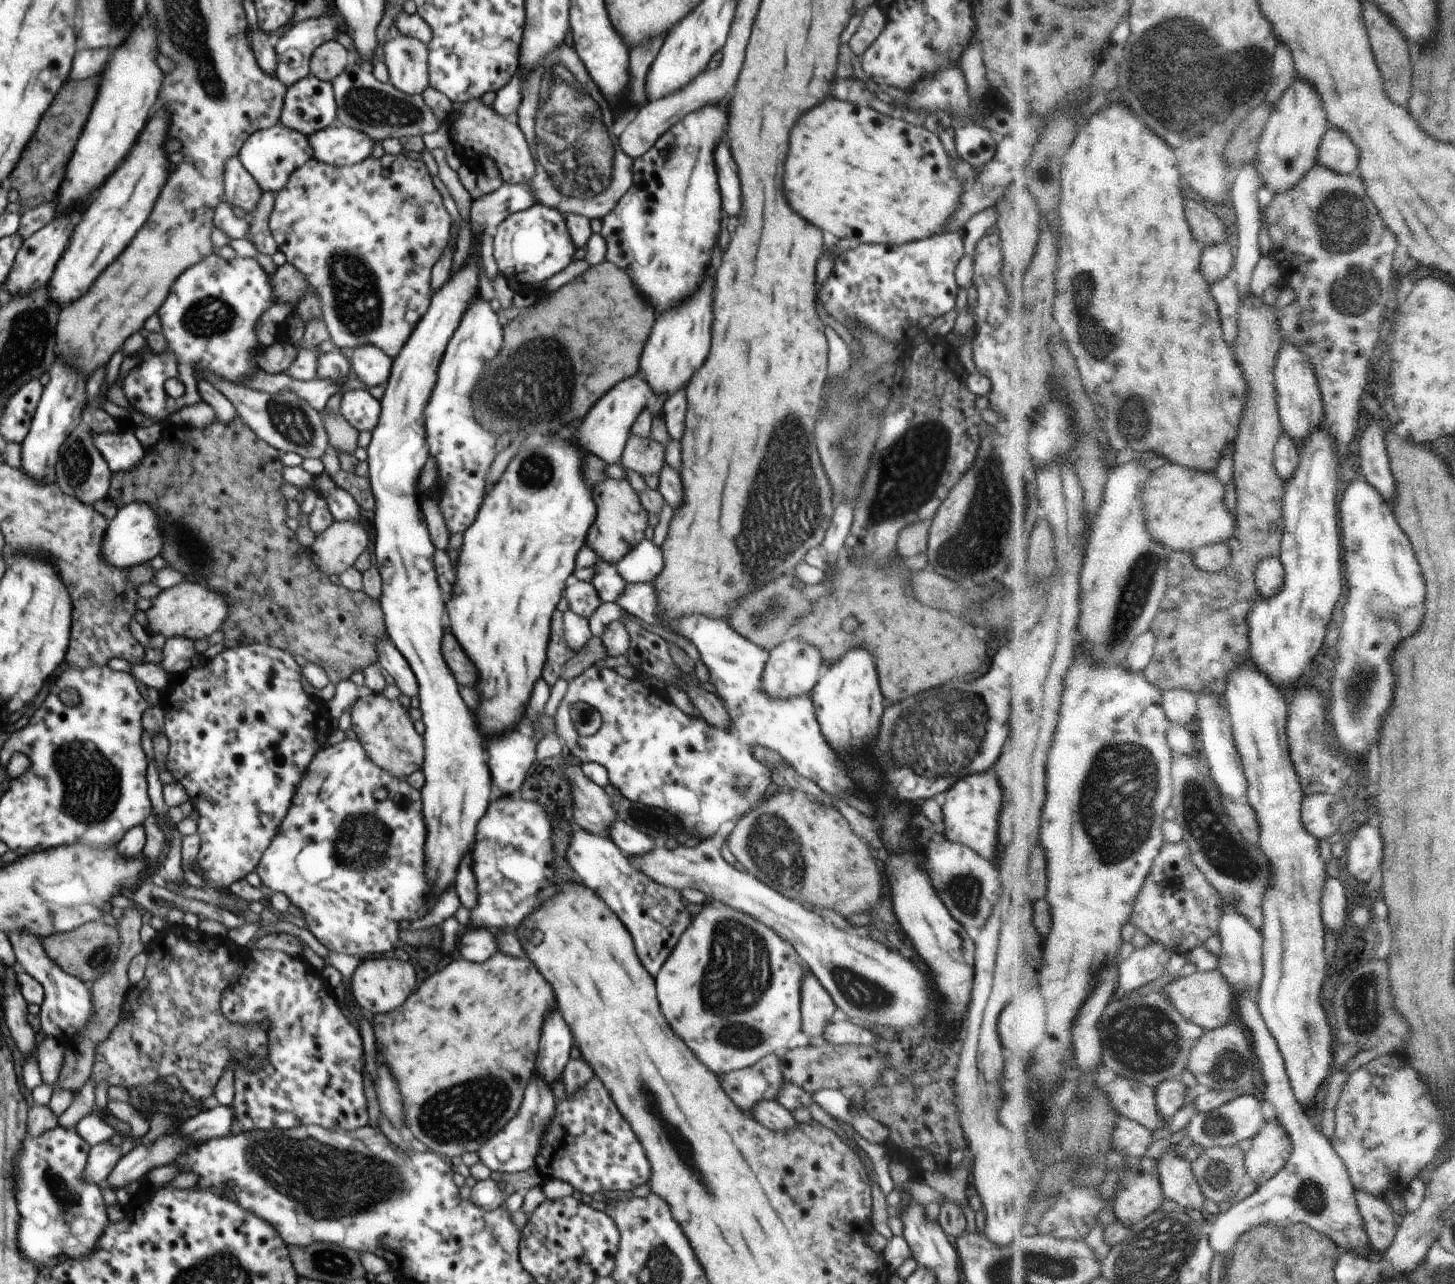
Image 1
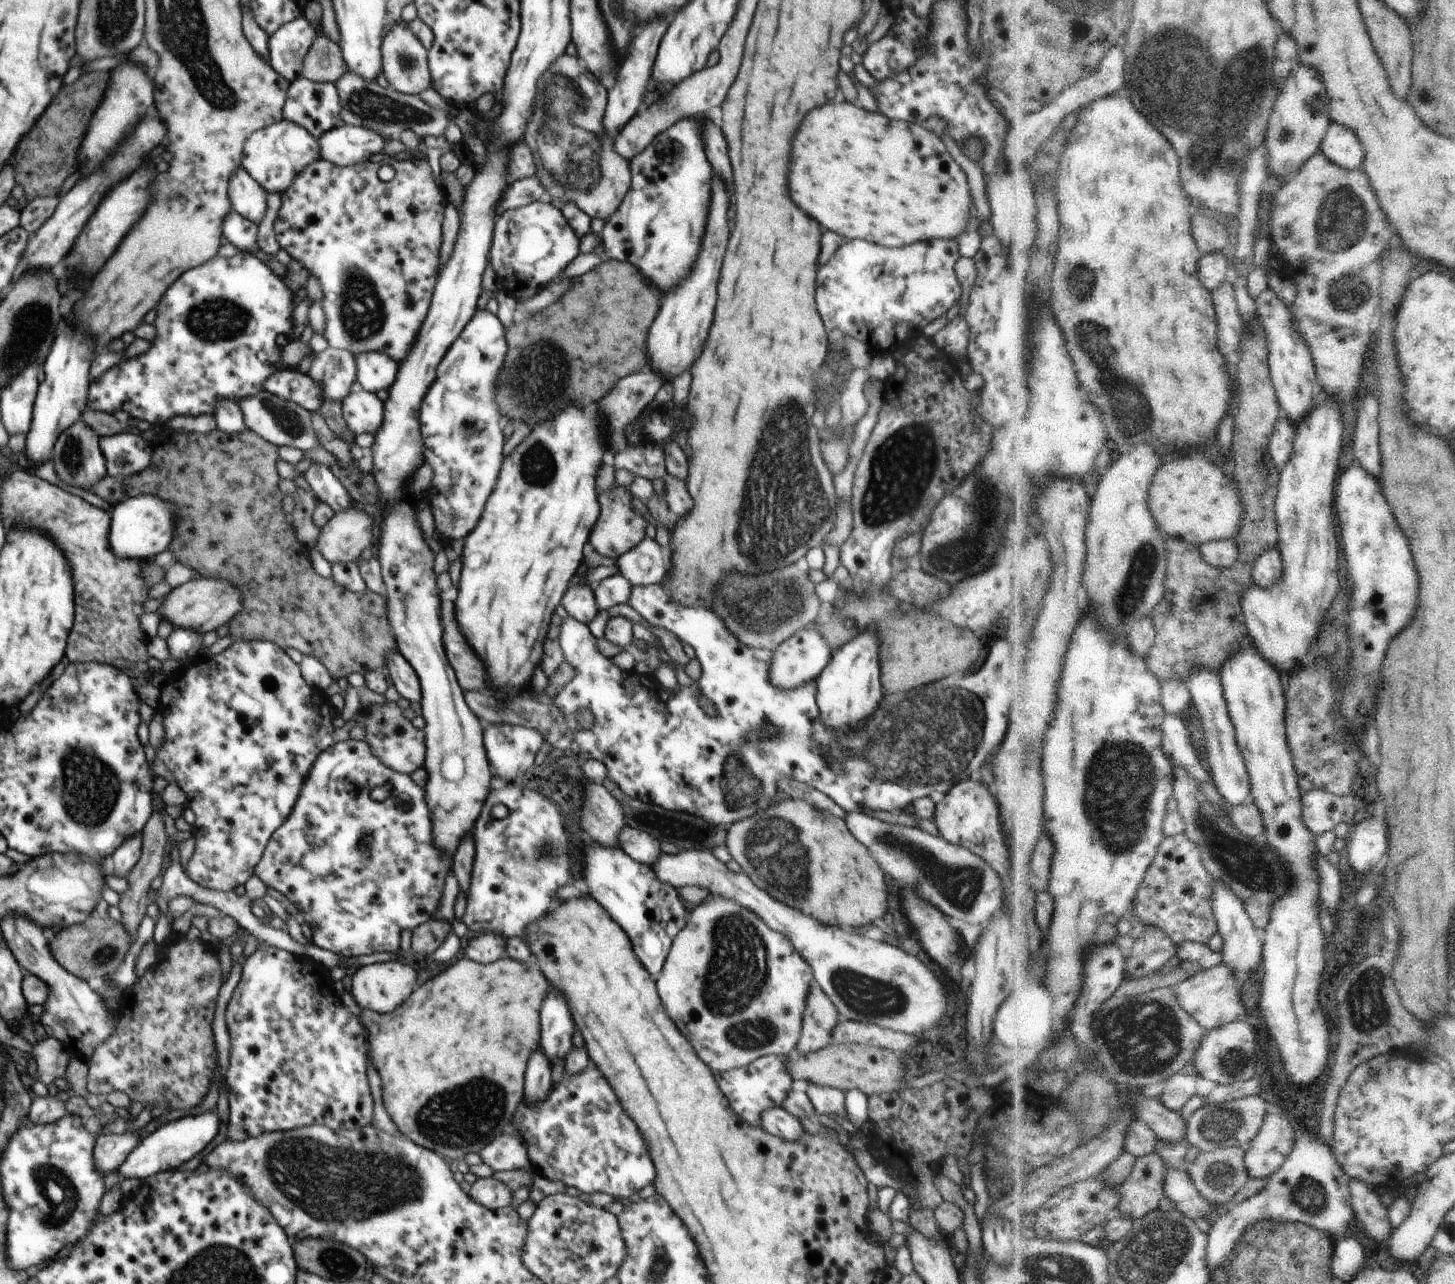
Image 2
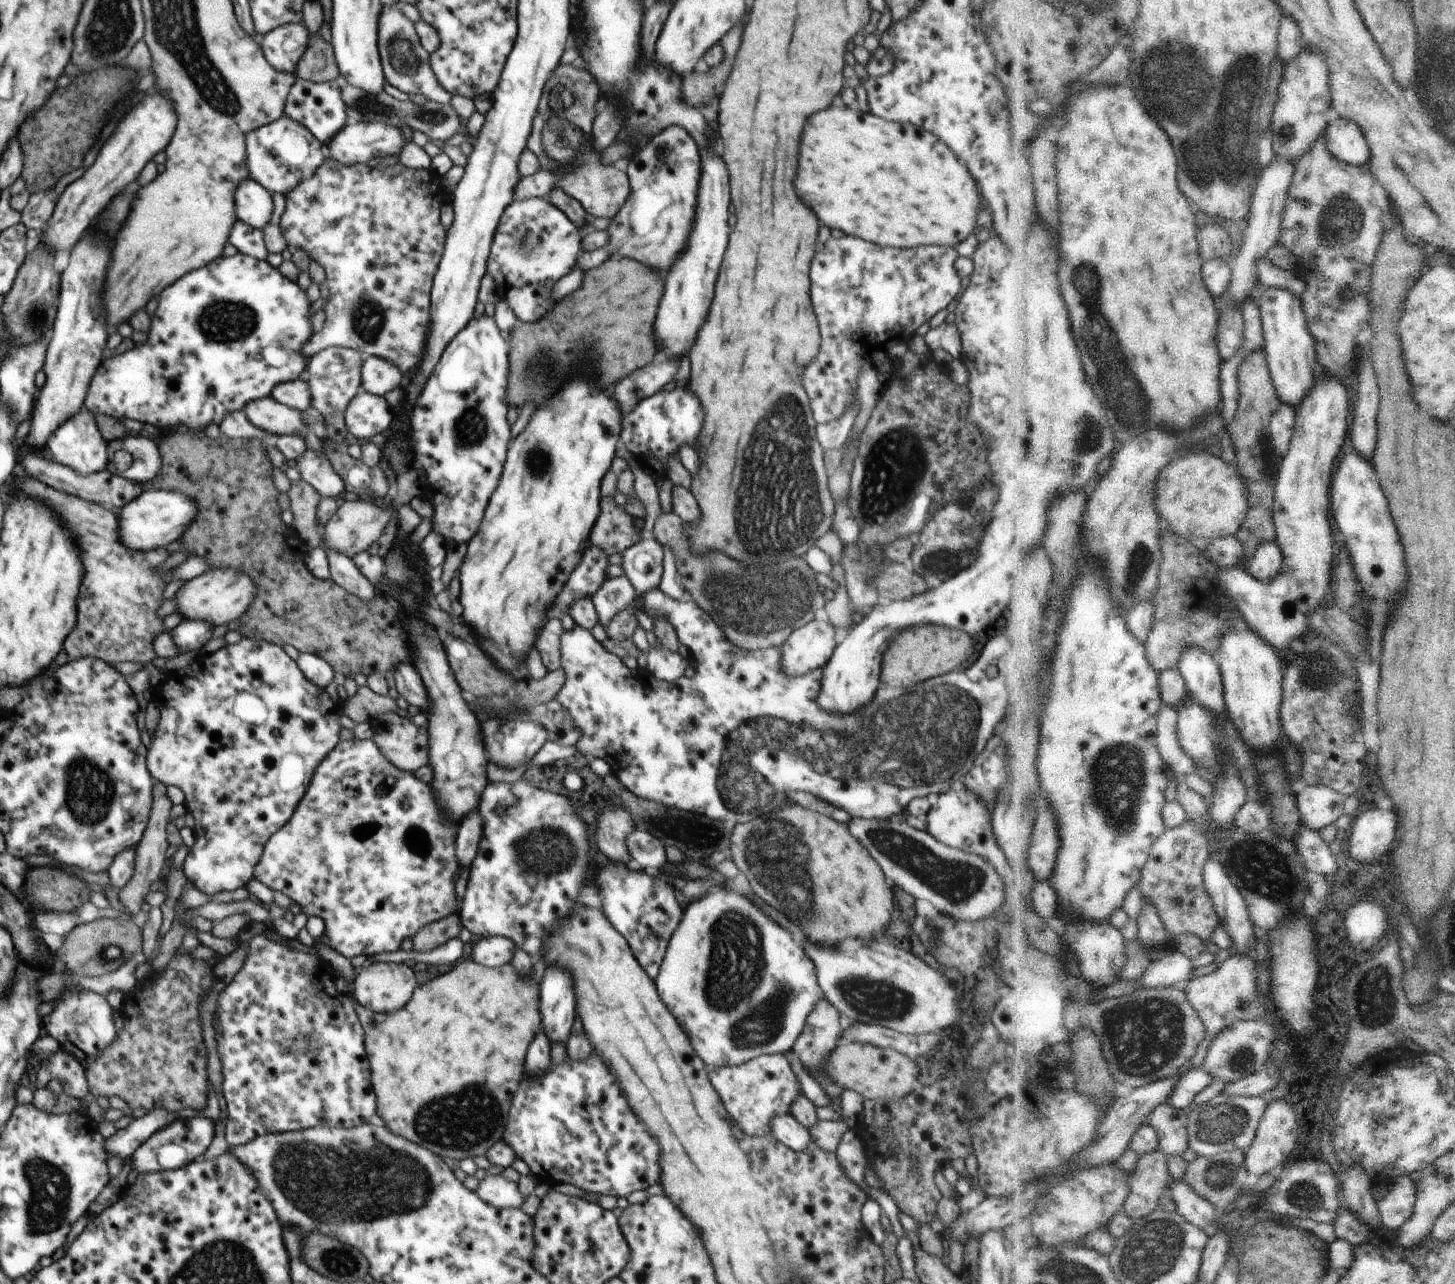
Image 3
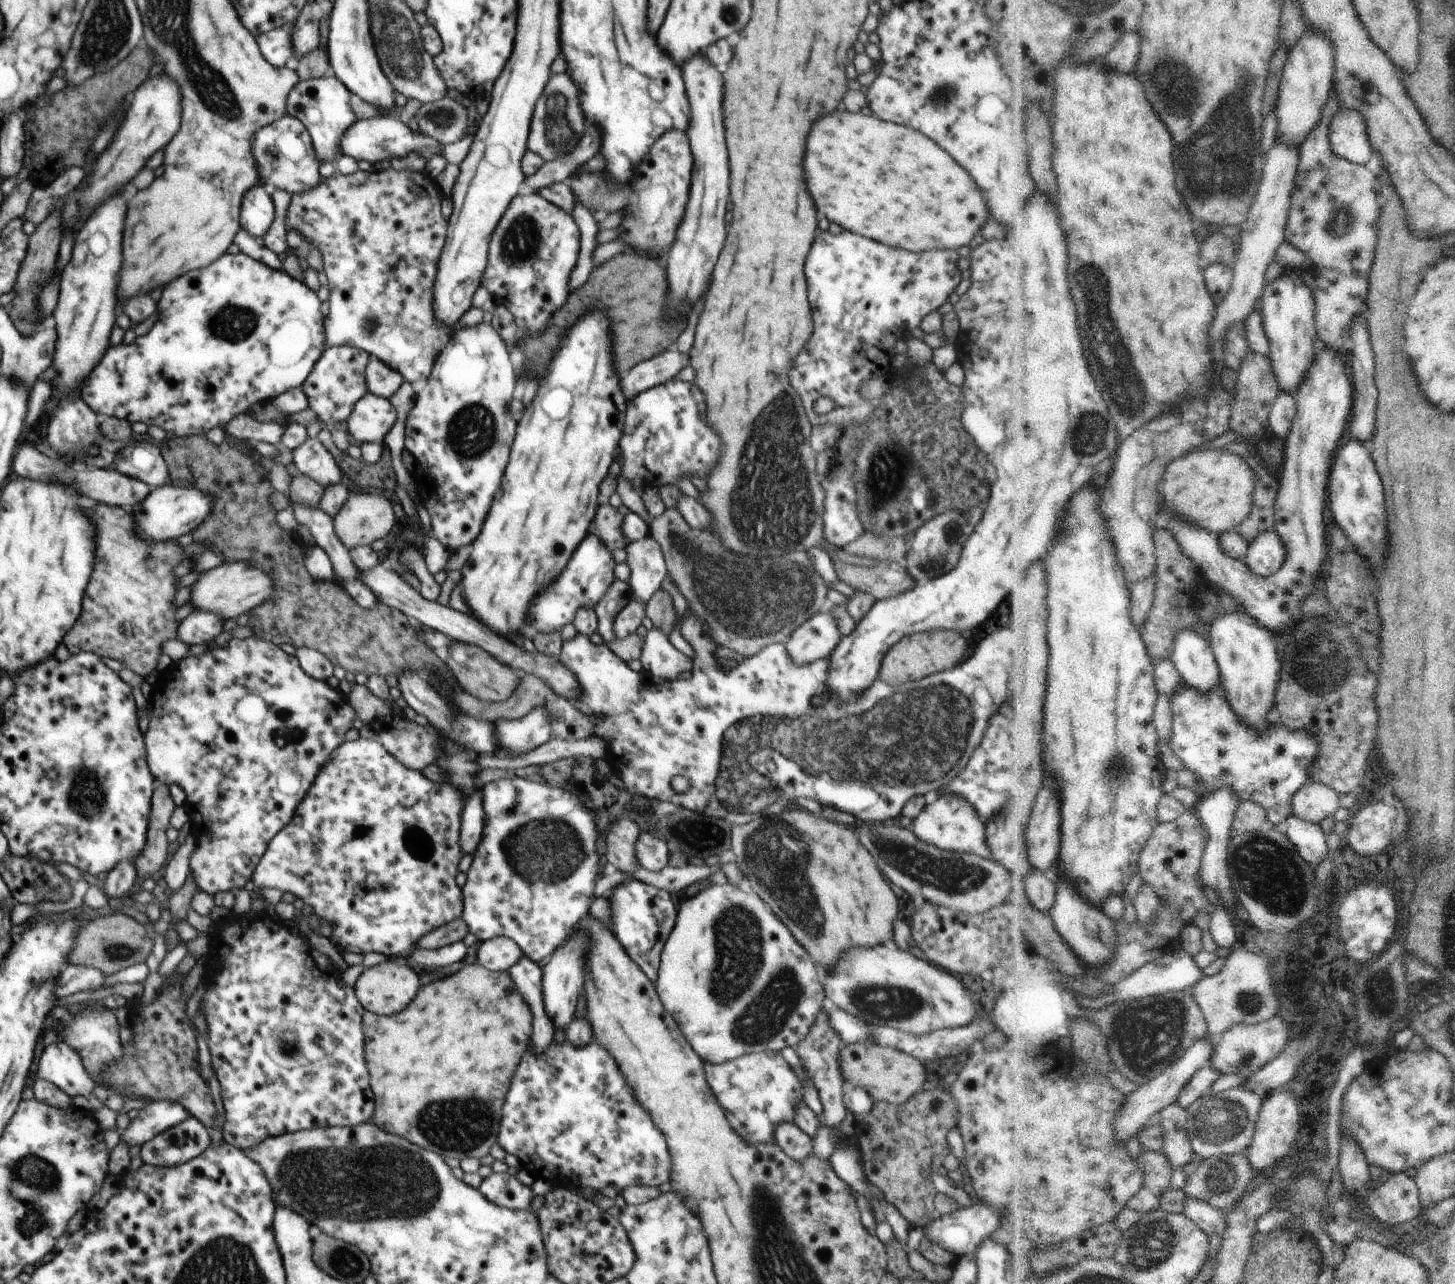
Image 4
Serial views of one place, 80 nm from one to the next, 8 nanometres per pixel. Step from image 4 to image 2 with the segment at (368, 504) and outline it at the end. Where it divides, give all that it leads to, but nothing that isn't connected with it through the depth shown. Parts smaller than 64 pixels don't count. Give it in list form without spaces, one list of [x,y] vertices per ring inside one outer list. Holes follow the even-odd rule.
[[[353,507],[334,513],[321,528],[314,548],[332,565],[354,563],[368,547],[374,547],[374,522],[363,510]]]

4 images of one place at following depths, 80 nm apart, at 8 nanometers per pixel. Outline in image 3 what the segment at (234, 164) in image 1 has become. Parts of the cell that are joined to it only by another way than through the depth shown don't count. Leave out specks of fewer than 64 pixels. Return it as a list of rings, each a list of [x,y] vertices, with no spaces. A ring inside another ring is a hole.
[[[248,177],[235,188],[235,205],[238,219],[261,230],[272,216],[273,198],[268,189]]]

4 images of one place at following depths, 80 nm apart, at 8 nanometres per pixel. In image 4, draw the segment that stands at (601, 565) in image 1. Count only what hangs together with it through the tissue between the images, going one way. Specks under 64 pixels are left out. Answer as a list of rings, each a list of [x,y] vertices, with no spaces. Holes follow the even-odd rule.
[[[615,578],[614,582],[608,587],[606,594],[603,594],[595,604],[593,609],[598,617],[597,632],[603,638],[604,643],[607,644],[607,642],[614,640],[613,624],[616,615],[628,604],[631,598],[630,585]]]

